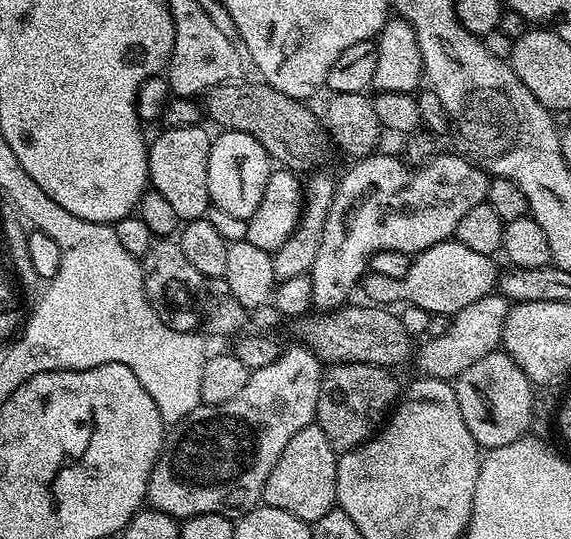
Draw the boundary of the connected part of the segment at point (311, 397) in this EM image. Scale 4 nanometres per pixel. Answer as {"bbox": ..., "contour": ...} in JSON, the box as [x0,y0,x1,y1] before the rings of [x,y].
{"bbox":[146,345,324,520],"contour":[[[297,345],[292,347],[291,350],[290,347],[283,349],[281,356],[272,364],[267,364],[265,368],[252,370],[248,384],[244,384],[244,389],[241,390],[240,396],[236,396],[236,400],[228,400],[228,404],[223,406],[200,405],[191,414],[184,416],[184,420],[173,423],[172,429],[169,431],[163,445],[162,455],[156,460],[156,464],[152,468],[152,476],[146,485],[146,502],[153,509],[162,510],[179,520],[200,516],[201,514],[219,514],[225,518],[237,520],[262,502],[262,493],[264,492],[264,484],[268,480],[268,472],[272,472],[276,460],[280,460],[280,452],[284,452],[284,447],[288,445],[288,440],[292,440],[292,436],[296,436],[296,432],[300,432],[300,428],[311,425],[316,418],[316,404],[320,396],[320,384],[322,383],[324,366],[312,351],[306,349],[305,345]]]}

